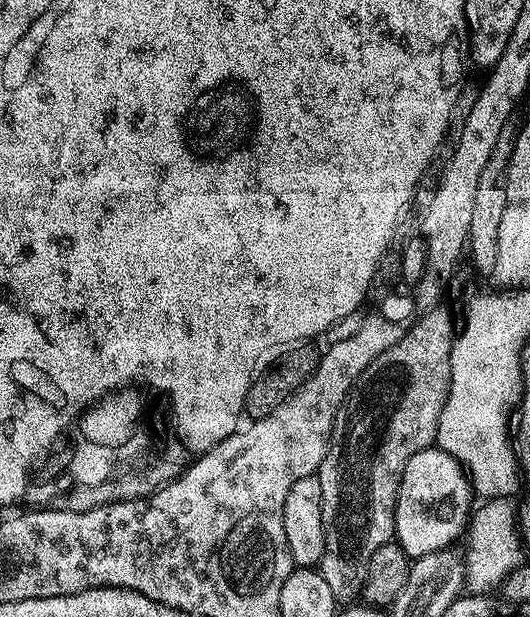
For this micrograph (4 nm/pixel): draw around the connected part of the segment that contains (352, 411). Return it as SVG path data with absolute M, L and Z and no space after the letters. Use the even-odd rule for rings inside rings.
M445 306L419 314L418 320L402 332L400 341L392 349L384 349L372 365L360 373L334 418L334 431L326 448L326 456L316 472L322 494L324 517L324 553L320 570L324 581L335 593L361 592L368 561L380 545L391 542L394 534L394 506L398 500L398 483L404 465L418 451L435 446L436 429L444 409L446 394L450 392L450 346L456 335L456 323L450 320Z

